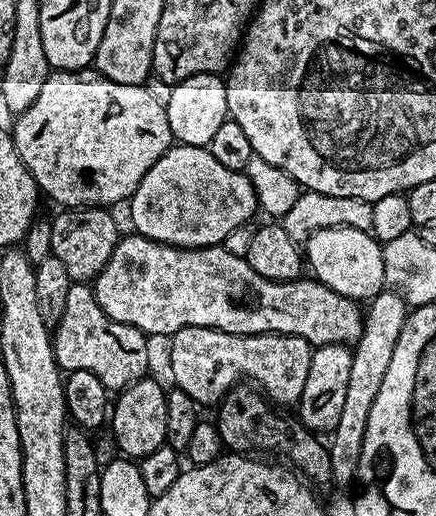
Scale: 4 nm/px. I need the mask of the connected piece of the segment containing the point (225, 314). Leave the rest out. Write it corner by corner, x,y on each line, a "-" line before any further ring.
135,232
128,234
127,238
126,235
119,237
116,248
108,260
108,264
99,272
97,278
94,279
92,289
96,300
100,304
100,308
104,308
104,312
109,318
116,320
120,324
135,326
135,328
141,330
147,336
153,336
153,334
173,336
180,328
199,326
200,328
212,328
213,330
228,332
229,334
291,334
297,338
305,338
311,347
317,348
319,346
327,346
328,344
340,344
341,346
353,344
362,335
362,322
364,318
360,313
359,303
352,298
342,298
340,292
332,292
332,288
328,288
323,282
319,282
313,277
299,276
292,282
273,282
264,276
260,276
260,272
253,270
247,264
245,258
232,256
232,252
228,252
225,245
186,249
184,247
166,246
164,243
153,242
152,239
146,239

